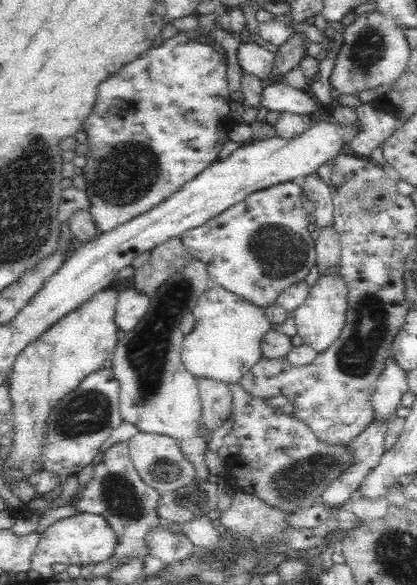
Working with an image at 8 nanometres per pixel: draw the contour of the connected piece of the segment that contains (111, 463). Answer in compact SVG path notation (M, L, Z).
M122 441L107 449L104 460L95 467L92 480L80 490L78 498L70 506L78 513L104 518L116 535L116 548L113 548L107 560L115 568L120 568L135 558L145 563L153 557L149 552L149 540L154 531L162 528L158 512L160 498L161 495L154 488L140 479L129 456L129 444Z

